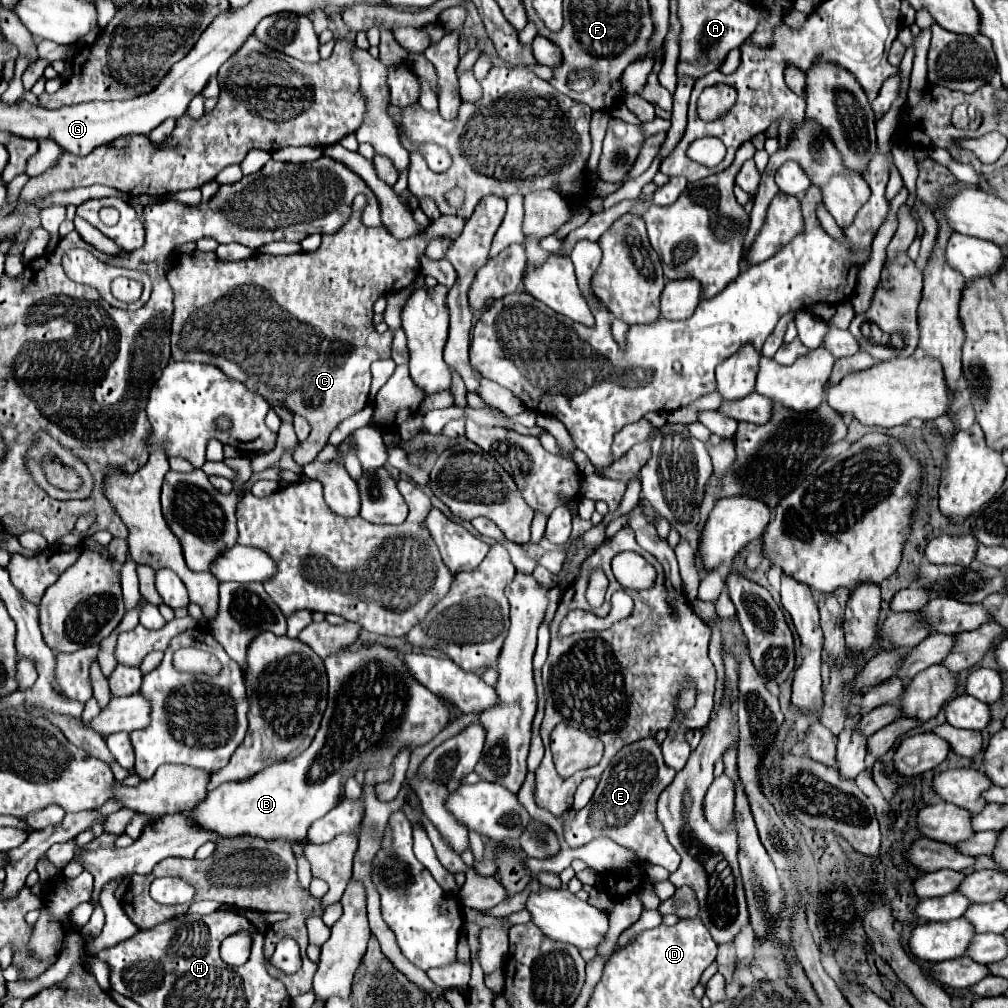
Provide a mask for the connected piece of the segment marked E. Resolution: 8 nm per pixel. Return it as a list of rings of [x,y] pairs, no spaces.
[[[653,736],[631,742],[615,754],[611,764],[603,772],[591,802],[583,810],[575,812],[575,818],[571,822],[563,822],[565,842],[571,848],[579,848],[595,838],[607,836],[635,854],[635,860],[621,870],[627,876],[615,876],[613,882],[611,876],[605,876],[605,886],[613,896],[631,894],[641,884],[643,864],[657,864],[667,868],[669,872],[675,872],[679,868],[681,858],[675,852],[675,848],[669,844],[665,830],[657,820],[657,812],[655,812],[659,794],[673,782],[673,778],[675,772],[669,770],[669,766],[665,766],[661,748]]]

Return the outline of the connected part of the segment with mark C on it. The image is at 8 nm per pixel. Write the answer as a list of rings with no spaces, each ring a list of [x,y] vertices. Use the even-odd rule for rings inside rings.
[[[357,196],[353,200],[353,210],[351,210],[351,216],[349,220],[339,228],[339,230],[365,230],[365,248],[361,246],[361,278],[357,274],[353,274],[351,270],[347,270],[345,266],[335,266],[335,264],[329,264],[327,260],[323,260],[321,256],[313,254],[313,252],[299,252],[299,254],[289,254],[289,256],[263,256],[263,254],[257,254],[257,256],[251,256],[247,260],[239,260],[239,262],[219,262],[215,258],[213,252],[209,254],[203,254],[203,252],[193,252],[193,254],[181,254],[179,256],[179,262],[175,268],[169,270],[167,278],[169,278],[169,284],[175,292],[175,300],[173,300],[173,306],[175,306],[175,320],[171,322],[171,358],[173,360],[193,360],[193,362],[203,362],[203,364],[213,364],[217,368],[221,368],[229,378],[235,378],[235,380],[241,380],[251,392],[263,396],[267,400],[267,404],[271,408],[287,408],[291,410],[293,414],[299,414],[303,416],[309,424],[311,424],[311,434],[305,442],[299,444],[299,454],[293,456],[293,460],[297,464],[307,464],[311,462],[319,452],[321,448],[327,444],[327,438],[329,434],[337,428],[337,424],[341,420],[345,420],[347,416],[353,416],[357,414],[359,410],[363,410],[367,406],[367,396],[369,396],[369,386],[371,386],[371,372],[369,372],[369,366],[371,362],[375,360],[381,360],[381,358],[389,358],[389,352],[391,352],[391,332],[385,332],[385,334],[377,334],[375,328],[373,328],[373,304],[379,296],[383,296],[385,292],[389,292],[393,286],[395,286],[395,280],[397,276],[401,276],[401,282],[405,280],[405,284],[409,286],[417,274],[419,274],[419,268],[421,268],[421,256],[425,254],[425,248],[429,246],[429,242],[433,238],[447,238],[451,242],[455,242],[457,234],[461,234],[463,226],[465,226],[465,220],[459,218],[459,216],[439,216],[437,220],[431,222],[431,226],[427,230],[423,230],[421,234],[417,236],[411,236],[407,240],[395,240],[383,226],[379,228],[367,228],[363,222],[361,222],[361,212],[365,208],[365,196]]]

